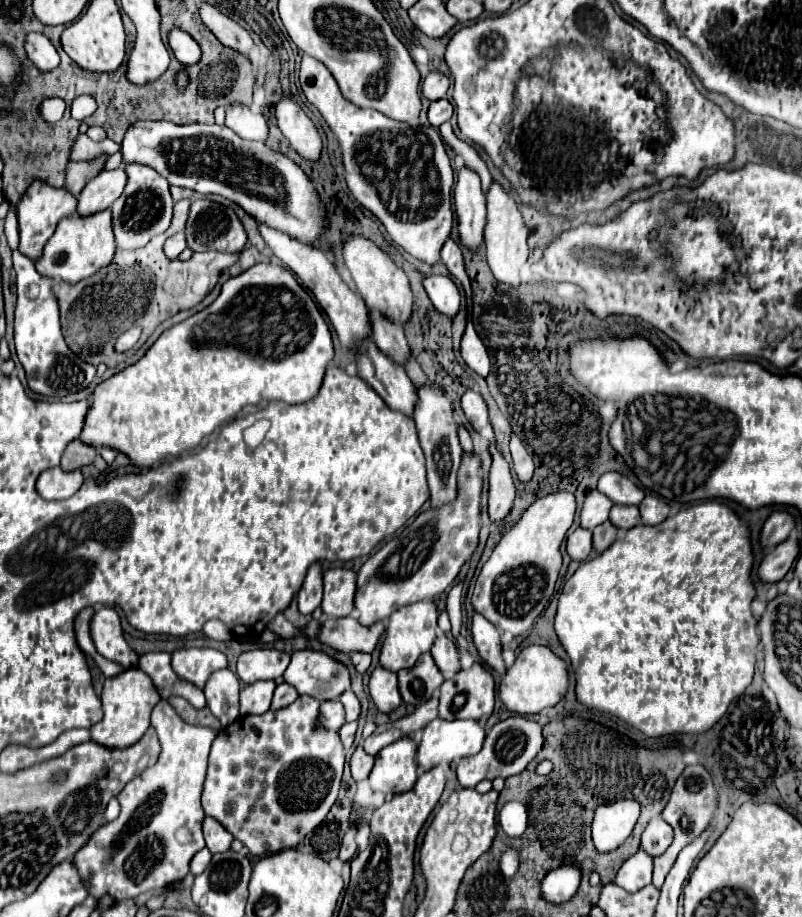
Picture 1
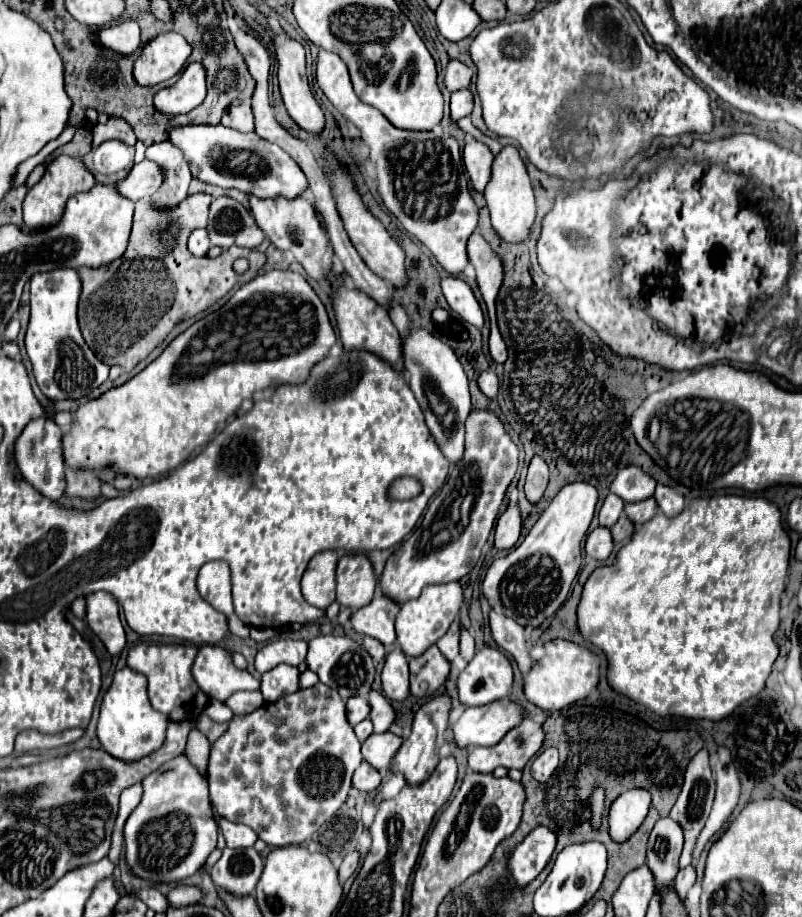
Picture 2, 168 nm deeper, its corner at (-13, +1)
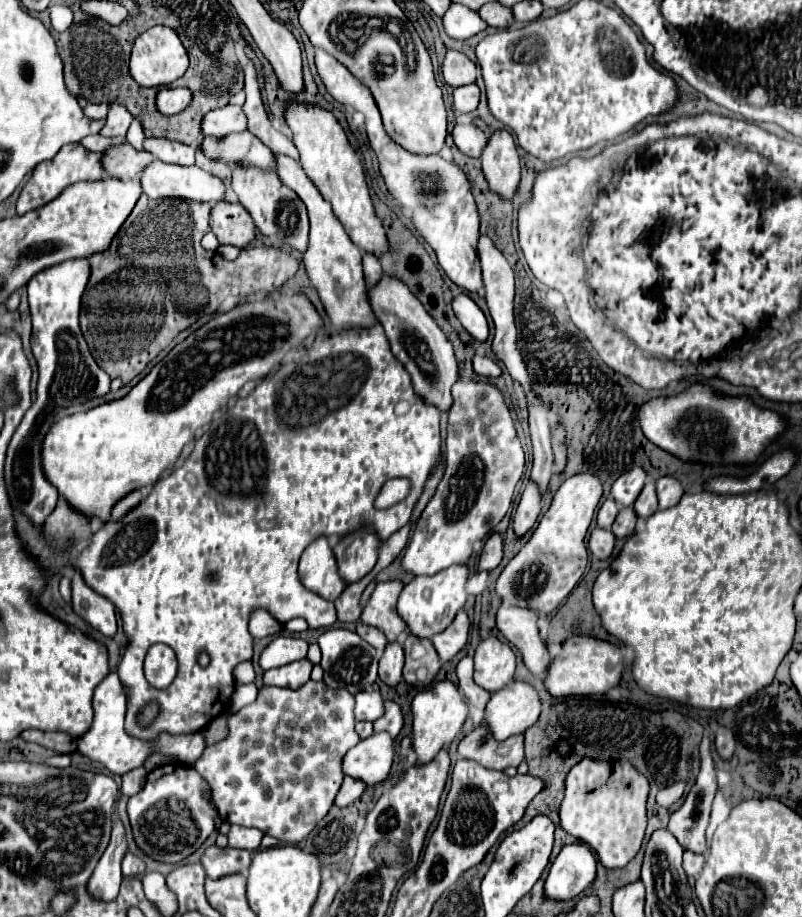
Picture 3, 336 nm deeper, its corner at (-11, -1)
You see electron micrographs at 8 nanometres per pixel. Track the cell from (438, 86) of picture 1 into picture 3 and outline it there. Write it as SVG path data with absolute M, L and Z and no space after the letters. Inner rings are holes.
M449 50L445 54L441 70L443 70L445 82L449 86L453 86L453 88L459 88L459 86L465 86L465 84L473 84L475 76L477 76L475 64L463 52L457 52L457 50Z

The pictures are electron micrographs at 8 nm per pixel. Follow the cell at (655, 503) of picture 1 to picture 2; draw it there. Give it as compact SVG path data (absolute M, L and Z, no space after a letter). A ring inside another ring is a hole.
M659 484L653 498L657 500L659 510L661 510L665 516L669 516L669 518L679 516L679 514L683 512L683 508L685 508L683 496L677 494L677 492L675 492L673 488L669 488L669 486L661 486L661 484Z

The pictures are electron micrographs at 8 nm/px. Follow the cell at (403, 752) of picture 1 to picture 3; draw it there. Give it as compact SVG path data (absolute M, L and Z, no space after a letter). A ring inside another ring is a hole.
M435 680L431 682L431 686L421 688L417 692L411 710L413 710L413 748L417 754L417 764L427 764L443 746L451 744L453 738L459 734L467 716L467 704L463 702L459 688L451 680Z

